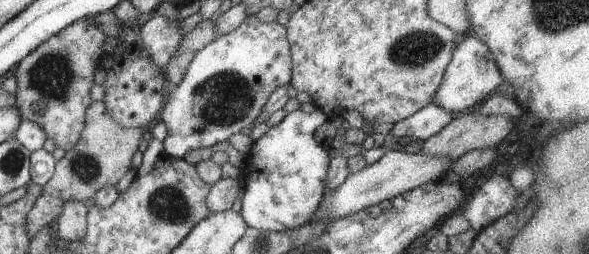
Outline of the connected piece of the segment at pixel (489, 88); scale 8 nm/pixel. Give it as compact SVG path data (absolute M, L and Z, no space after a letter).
M468 33L458 40L433 102L447 110L451 115L458 112L461 114L470 112L489 98L493 90L502 82L504 82L503 76L499 73L487 46L480 42L478 37Z

